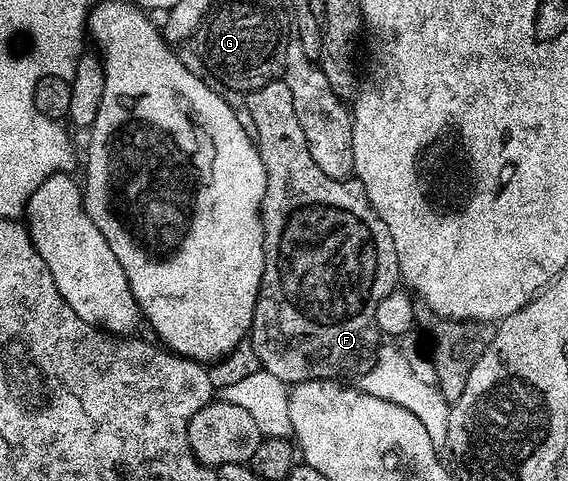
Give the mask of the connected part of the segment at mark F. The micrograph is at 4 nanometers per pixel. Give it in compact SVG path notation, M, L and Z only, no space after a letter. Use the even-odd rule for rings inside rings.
M284 79L267 82L267 86L256 88L254 92L246 95L247 110L251 110L251 119L255 122L255 143L257 152L267 174L267 186L265 197L261 203L261 229L265 235L265 269L261 279L261 289L255 302L253 311L253 327L251 329L251 345L257 356L258 365L264 371L275 374L275 378L284 380L290 385L301 383L302 380L331 380L334 378L349 378L352 372L360 373L370 367L374 359L373 351L377 348L377 308L394 291L399 284L399 269L397 255L395 254L395 242L391 238L391 230L379 218L379 214L373 209L373 204L367 198L365 187L356 179L336 180L327 178L319 166L315 166L315 158L311 158L311 150L307 150L307 138L303 138L303 126L299 124L299 118L295 114L295 102Z

